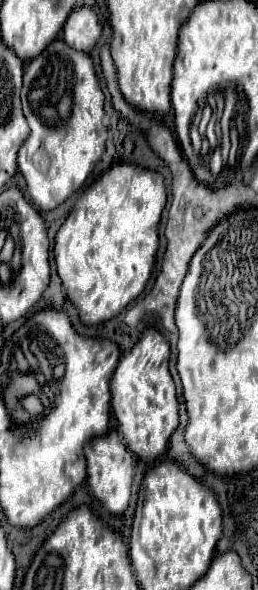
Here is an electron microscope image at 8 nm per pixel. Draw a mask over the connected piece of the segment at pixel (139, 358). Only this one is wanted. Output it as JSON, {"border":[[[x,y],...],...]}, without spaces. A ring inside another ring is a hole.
{"border":[[[147,327],[133,349],[125,353],[115,367],[111,377],[111,409],[127,449],[139,459],[153,463],[167,451],[169,437],[177,429],[179,417],[175,385],[169,375],[169,345],[157,329]]]}

